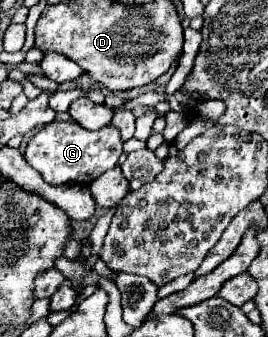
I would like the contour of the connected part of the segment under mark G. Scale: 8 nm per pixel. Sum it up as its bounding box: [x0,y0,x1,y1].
[25,121,123,185]

